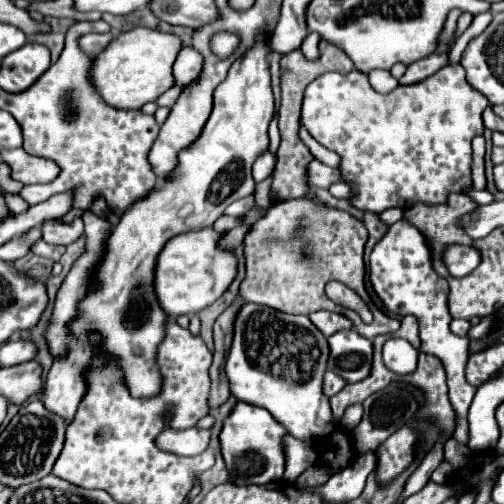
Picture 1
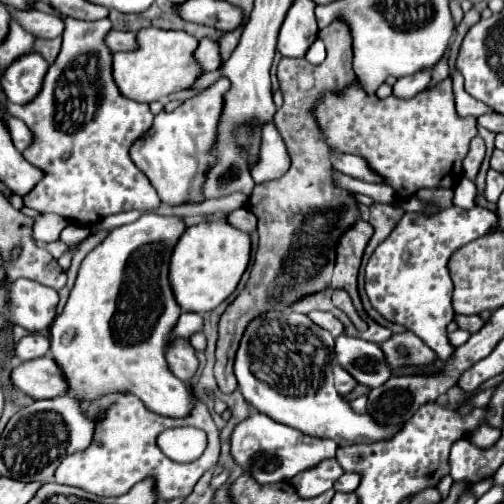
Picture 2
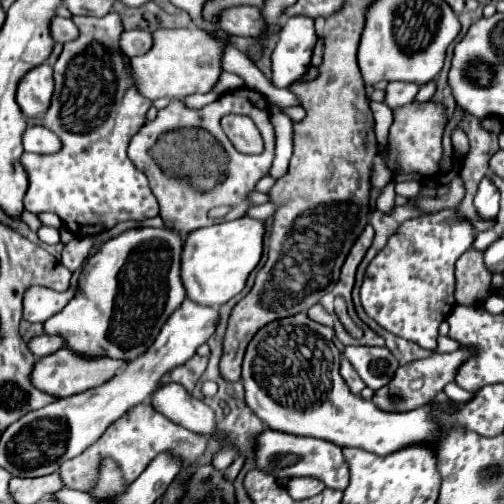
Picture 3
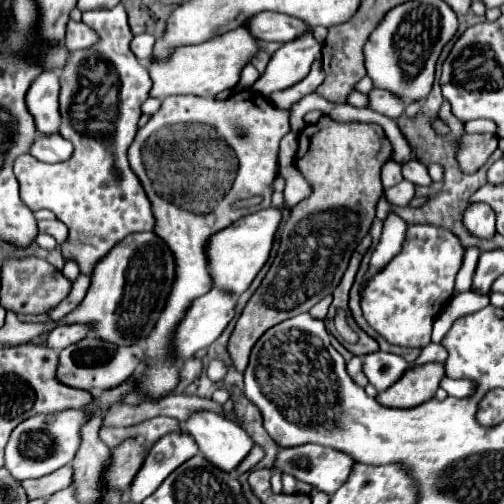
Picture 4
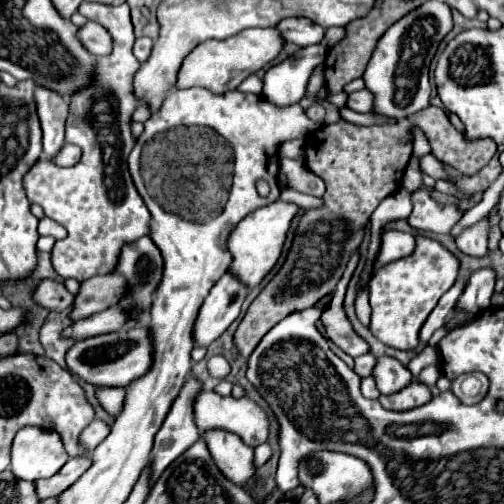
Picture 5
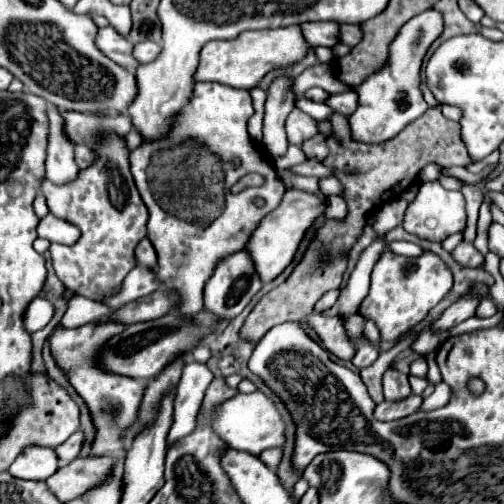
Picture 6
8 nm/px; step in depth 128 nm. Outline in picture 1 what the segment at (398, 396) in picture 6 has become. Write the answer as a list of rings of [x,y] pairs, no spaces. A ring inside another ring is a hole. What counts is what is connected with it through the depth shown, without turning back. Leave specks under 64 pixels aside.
[[[340,330],[328,336],[330,356],[328,370],[342,376],[346,382],[358,382],[370,374],[372,342],[356,330]]]

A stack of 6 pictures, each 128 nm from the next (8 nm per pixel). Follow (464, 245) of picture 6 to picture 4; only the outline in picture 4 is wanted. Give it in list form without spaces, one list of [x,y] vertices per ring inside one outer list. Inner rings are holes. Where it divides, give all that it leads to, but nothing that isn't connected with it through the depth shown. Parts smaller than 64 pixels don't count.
[[[472,202],[466,212],[464,212],[464,226],[474,234],[474,236],[480,236],[480,238],[492,238],[496,228],[494,228],[494,222],[496,222],[496,214],[494,210],[484,204],[484,202]]]

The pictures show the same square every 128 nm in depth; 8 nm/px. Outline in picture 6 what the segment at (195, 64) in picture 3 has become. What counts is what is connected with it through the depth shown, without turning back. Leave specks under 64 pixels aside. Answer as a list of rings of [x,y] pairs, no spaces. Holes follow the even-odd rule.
[[[300,26],[276,30],[248,30],[234,40],[210,40],[200,50],[200,62],[194,72],[194,82],[218,82],[232,88],[254,88],[262,76],[278,66],[288,66],[304,58],[308,44]]]

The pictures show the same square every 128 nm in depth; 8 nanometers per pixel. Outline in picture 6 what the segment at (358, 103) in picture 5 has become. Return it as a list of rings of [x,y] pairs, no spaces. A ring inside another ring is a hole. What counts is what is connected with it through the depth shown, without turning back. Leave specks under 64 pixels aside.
[[[354,90],[342,92],[342,94],[332,94],[326,102],[330,108],[334,108],[338,114],[350,116],[358,108],[358,94]]]

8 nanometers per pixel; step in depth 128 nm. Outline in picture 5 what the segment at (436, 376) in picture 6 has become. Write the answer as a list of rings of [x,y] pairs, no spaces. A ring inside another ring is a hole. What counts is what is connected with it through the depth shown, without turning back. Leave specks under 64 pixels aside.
[[[462,374],[462,376],[454,378],[454,380],[448,380],[446,376],[442,375],[436,382],[436,386],[442,392],[450,390],[464,404],[476,404],[476,402],[480,402],[484,398],[486,386],[480,384],[480,382],[472,382],[472,380],[474,380],[474,374]]]

